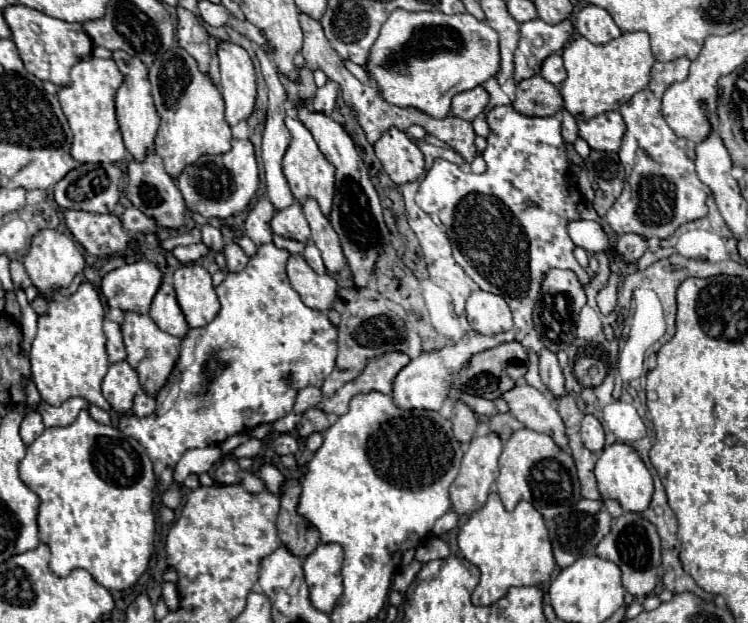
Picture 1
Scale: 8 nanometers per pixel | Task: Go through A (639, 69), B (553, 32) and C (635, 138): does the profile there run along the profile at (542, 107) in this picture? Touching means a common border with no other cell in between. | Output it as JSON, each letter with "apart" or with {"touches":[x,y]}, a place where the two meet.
{"A":{"touches":[562,96]},"B":{"touches":[527,78]},"C":"apart"}

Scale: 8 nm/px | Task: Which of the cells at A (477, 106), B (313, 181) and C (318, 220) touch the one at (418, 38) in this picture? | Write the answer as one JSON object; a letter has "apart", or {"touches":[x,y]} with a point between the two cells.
{"A":{"touches":[460,92]},"B":"apart","C":"apart"}

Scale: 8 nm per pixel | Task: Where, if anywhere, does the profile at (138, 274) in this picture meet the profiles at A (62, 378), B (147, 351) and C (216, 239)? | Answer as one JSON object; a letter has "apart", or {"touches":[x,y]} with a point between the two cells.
{"A":{"touches":[102,297]},"B":{"touches":[135,312]},"C":"apart"}

